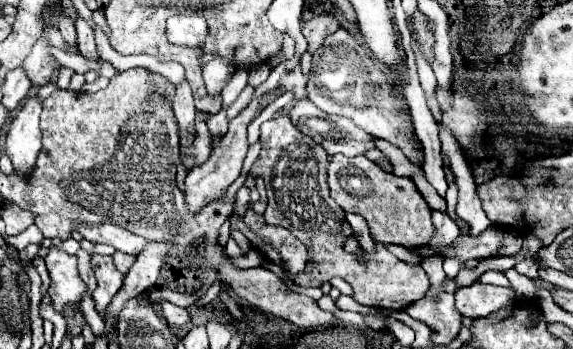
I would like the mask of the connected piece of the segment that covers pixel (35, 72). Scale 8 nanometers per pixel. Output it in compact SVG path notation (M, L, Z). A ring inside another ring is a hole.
M42 34L42 38L38 38L36 44L32 46L30 56L24 60L24 70L34 86L48 84L50 78L58 72L58 62L52 56L48 56L48 48L50 48L50 42Z

